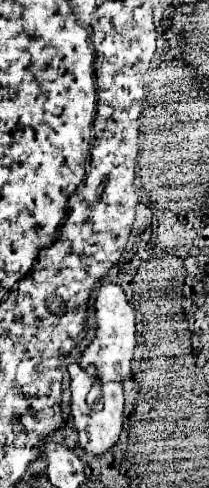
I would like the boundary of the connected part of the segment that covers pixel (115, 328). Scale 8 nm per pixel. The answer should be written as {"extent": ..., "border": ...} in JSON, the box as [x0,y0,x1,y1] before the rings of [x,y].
{"extent":[80,284,136,382],"border":[[[102,284],[96,290],[96,332],[92,342],[86,346],[86,350],[80,356],[80,366],[94,364],[98,368],[98,378],[102,382],[110,380],[124,380],[130,374],[130,364],[134,358],[134,346],[136,346],[136,318],[134,308],[128,304],[126,294],[122,286],[116,284]]]}

